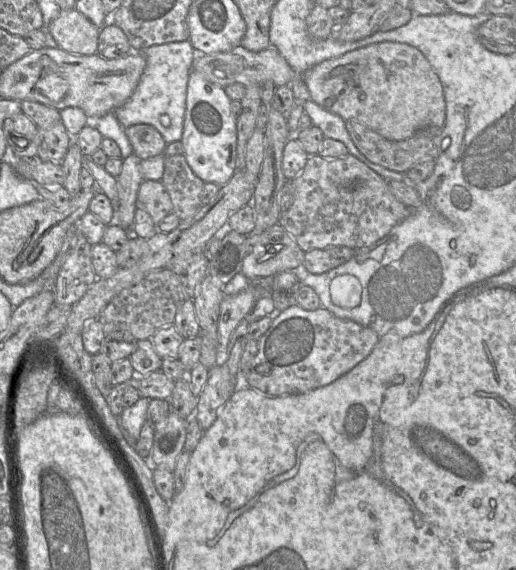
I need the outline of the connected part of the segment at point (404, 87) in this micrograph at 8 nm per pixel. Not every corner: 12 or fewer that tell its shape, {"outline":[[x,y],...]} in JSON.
{"outline":[[380,42],[302,74],[311,100],[390,141],[442,128],[441,82]]}

